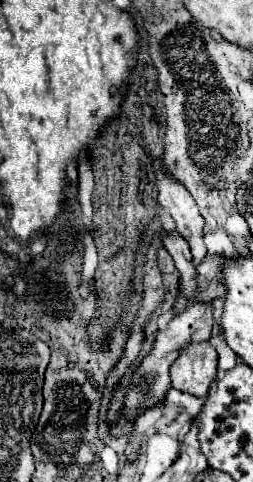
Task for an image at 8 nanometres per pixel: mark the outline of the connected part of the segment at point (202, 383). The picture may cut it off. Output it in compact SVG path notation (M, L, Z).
M210 342L190 344L170 366L172 388L204 398L218 374L218 352Z

